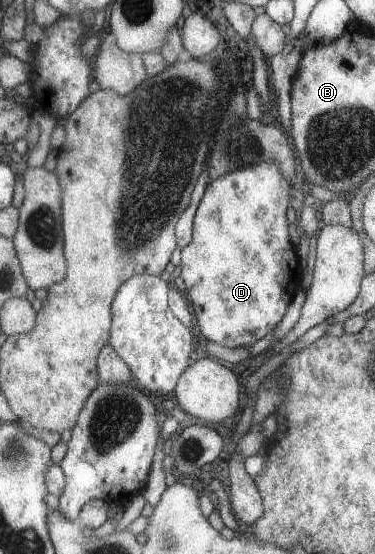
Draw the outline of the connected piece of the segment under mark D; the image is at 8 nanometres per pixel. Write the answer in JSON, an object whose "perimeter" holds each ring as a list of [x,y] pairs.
{"perimeter":[[[274,159],[230,171],[207,185],[193,218],[193,238],[182,250],[179,264],[201,339],[236,349],[256,343],[284,319],[288,305],[301,289],[304,273],[288,231],[291,186]]]}

